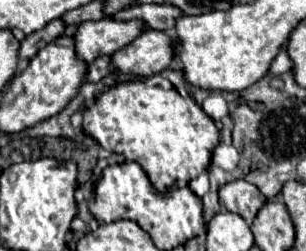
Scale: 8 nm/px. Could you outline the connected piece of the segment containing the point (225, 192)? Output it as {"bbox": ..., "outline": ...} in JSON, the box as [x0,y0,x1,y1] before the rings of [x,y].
{"bbox":[218,179,265,223],"outline":[[[245,179],[229,181],[218,192],[219,203],[231,213],[241,215],[247,223],[251,223],[257,215],[257,211],[263,207],[265,199],[259,193],[259,189],[253,183],[247,183]]]}

